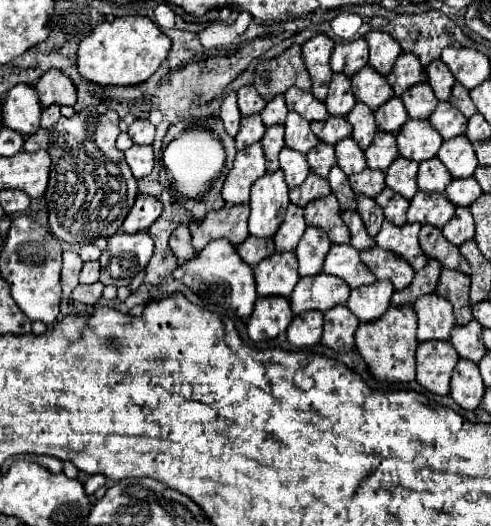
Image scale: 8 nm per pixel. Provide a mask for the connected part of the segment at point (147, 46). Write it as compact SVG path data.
M125 16L113 22L103 22L81 40L77 50L79 74L99 86L135 86L145 82L165 60L171 40L159 30L155 22L145 16Z

